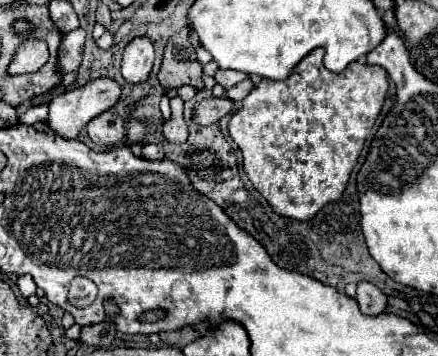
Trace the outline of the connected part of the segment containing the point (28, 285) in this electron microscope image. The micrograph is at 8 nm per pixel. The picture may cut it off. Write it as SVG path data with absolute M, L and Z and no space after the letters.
M24 274L24 276L18 278L18 288L20 288L20 294L24 298L30 298L32 294L36 294L36 284L34 284L32 276L28 276L28 274Z

